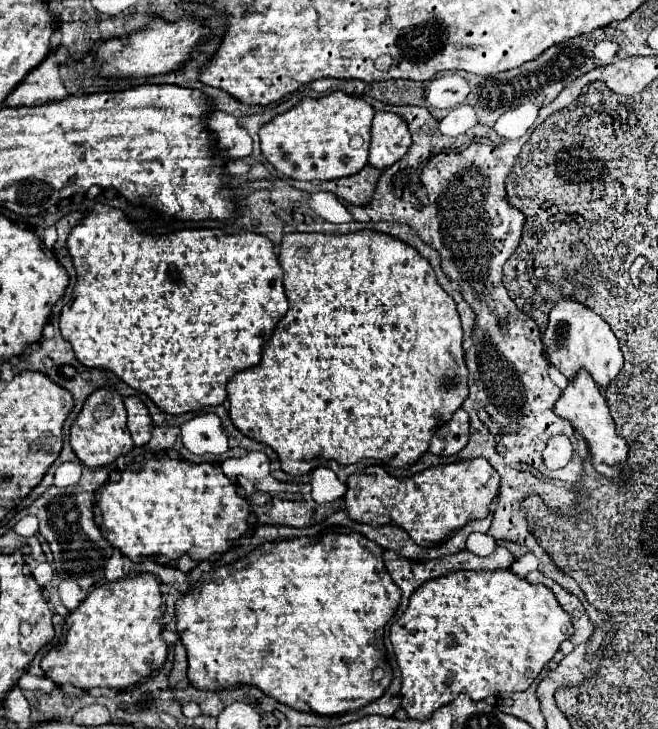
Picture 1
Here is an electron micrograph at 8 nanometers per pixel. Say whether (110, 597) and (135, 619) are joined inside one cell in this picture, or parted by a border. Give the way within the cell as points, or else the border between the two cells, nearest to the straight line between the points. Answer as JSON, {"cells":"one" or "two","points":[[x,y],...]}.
{"cells":"one","points":[[115,615]]}

